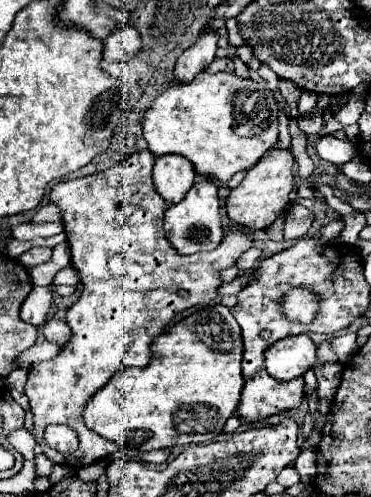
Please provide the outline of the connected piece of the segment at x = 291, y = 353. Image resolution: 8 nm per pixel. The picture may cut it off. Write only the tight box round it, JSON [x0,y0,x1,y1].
[265,335,317,381]

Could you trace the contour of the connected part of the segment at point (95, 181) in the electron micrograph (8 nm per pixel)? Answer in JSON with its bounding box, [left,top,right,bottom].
[25,151,253,469]

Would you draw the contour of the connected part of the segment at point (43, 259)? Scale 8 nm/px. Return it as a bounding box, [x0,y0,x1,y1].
[19,247,51,267]

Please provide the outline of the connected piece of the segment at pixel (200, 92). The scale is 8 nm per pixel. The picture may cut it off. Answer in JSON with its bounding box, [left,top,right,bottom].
[143,73,277,185]

